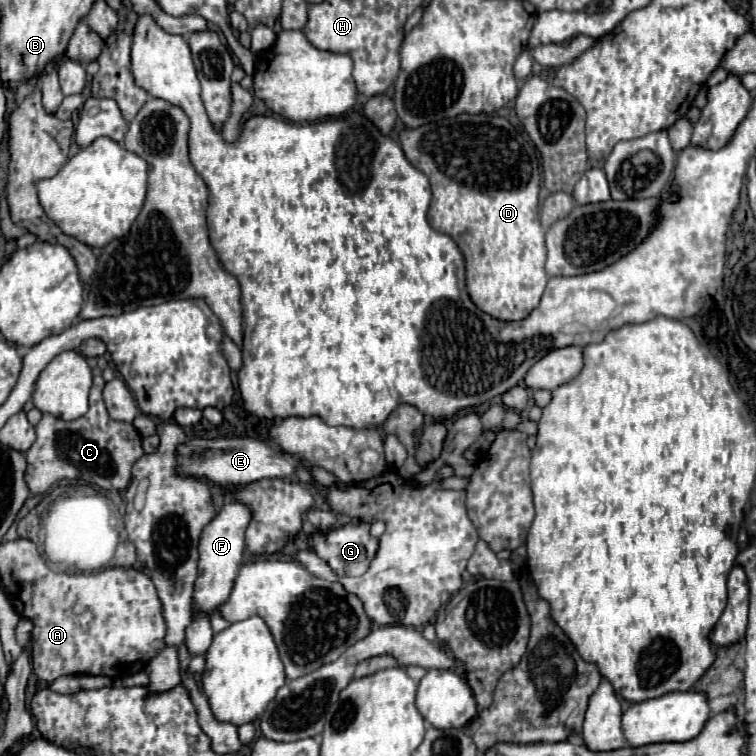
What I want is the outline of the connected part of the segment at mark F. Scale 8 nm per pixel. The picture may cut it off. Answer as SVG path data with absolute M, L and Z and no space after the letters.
M229 503L225 505L219 515L203 529L201 533L201 543L199 543L199 577L195 581L195 591L193 591L193 615L201 613L211 613L217 611L223 603L227 603L235 575L239 573L241 559L243 559L243 533L249 525L251 519L251 509L241 503Z

